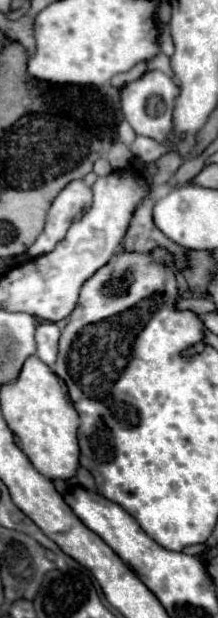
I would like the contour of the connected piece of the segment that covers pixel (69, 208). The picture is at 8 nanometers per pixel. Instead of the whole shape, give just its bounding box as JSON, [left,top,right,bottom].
[28,181,92,257]

